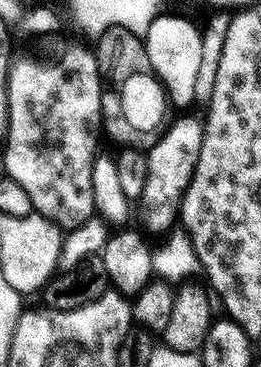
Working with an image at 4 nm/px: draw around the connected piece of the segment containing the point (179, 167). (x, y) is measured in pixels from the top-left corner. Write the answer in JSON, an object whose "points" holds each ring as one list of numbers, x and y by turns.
{"points":[[200,116,181,117,173,126,171,125,158,136,152,149,148,150,149,166,143,194,143,202,145,201,145,209,149,212,150,223,158,225,161,229,167,228,172,221,174,224,178,216,181,196,185,193,189,179,195,171,195,163,199,159,199,151,205,134,205,126]]}

